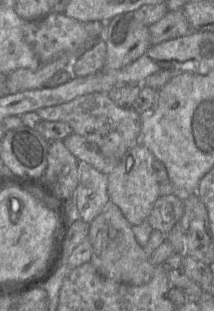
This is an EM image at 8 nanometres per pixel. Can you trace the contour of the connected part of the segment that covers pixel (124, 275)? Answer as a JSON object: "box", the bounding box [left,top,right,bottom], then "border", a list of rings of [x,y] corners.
{"box":[88,201,156,286],"border":[[[111,201],[90,222],[88,239],[92,246],[90,263],[104,278],[135,286],[144,285],[152,279],[156,265],[148,260],[144,248],[136,240],[132,225]]]}

